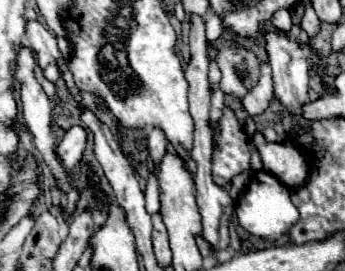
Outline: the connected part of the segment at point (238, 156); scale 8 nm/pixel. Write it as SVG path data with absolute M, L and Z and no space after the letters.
M228 106L224 108L224 114L218 120L218 132L212 132L212 140L216 144L212 150L212 178L214 178L214 184L226 186L236 174L250 168L250 140L232 108Z

